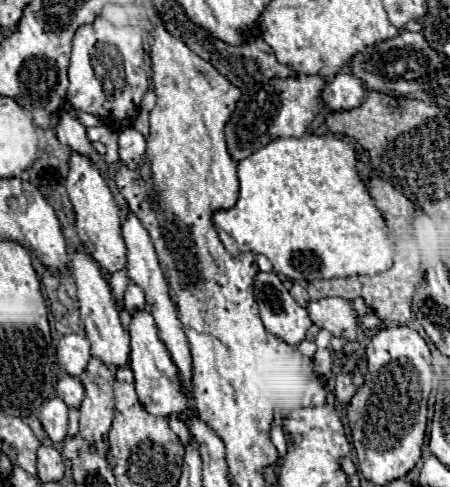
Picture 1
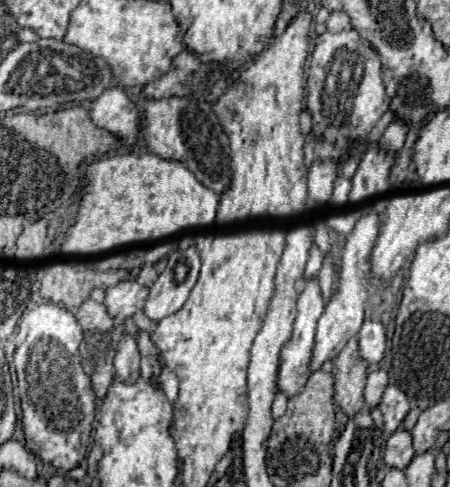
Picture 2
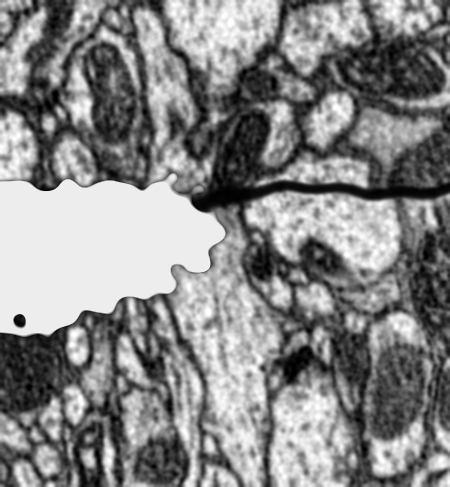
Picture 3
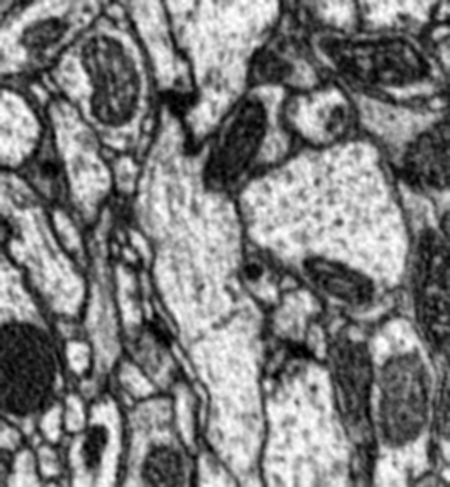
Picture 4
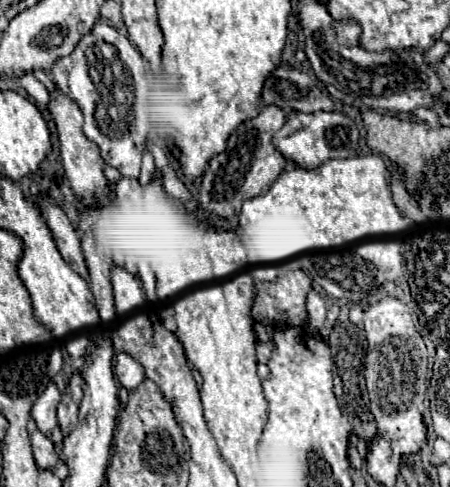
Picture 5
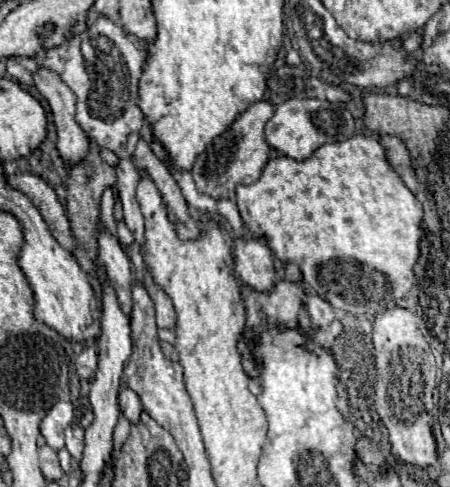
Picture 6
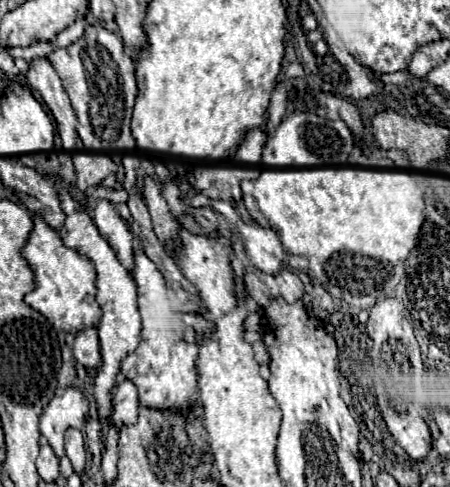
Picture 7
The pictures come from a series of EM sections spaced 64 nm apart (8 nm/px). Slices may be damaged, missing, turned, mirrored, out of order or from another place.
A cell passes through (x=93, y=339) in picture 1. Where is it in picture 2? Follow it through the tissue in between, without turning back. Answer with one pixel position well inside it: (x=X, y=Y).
(x=343, y=316)

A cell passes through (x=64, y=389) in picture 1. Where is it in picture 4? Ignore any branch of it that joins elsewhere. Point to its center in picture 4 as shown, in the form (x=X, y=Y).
(x=76, y=416)

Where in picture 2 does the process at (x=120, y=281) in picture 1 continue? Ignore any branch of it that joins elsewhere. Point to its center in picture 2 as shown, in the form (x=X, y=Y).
(x=321, y=239)

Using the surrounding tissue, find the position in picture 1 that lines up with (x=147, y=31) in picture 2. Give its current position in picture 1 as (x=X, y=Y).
(x=303, y=21)

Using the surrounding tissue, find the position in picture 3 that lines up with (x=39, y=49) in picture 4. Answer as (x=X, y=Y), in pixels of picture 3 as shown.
(x=42, y=61)

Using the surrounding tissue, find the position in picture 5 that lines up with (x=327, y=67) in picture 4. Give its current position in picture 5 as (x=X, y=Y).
(x=334, y=89)

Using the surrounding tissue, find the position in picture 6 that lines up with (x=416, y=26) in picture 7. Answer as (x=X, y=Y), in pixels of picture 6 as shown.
(x=421, y=6)

